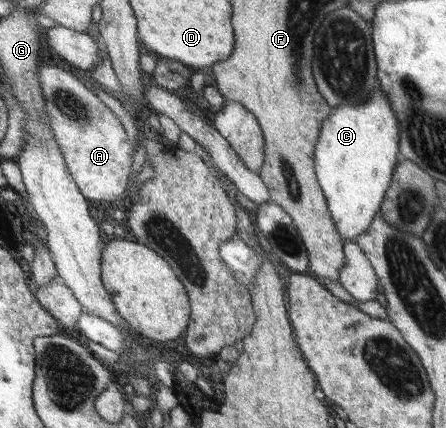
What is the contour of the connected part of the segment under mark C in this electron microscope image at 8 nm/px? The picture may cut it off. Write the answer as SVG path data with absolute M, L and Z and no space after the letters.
M381 87L364 105L339 105L332 109L315 148L315 174L341 241L357 242L359 235L371 227L382 210L399 158L399 122Z

